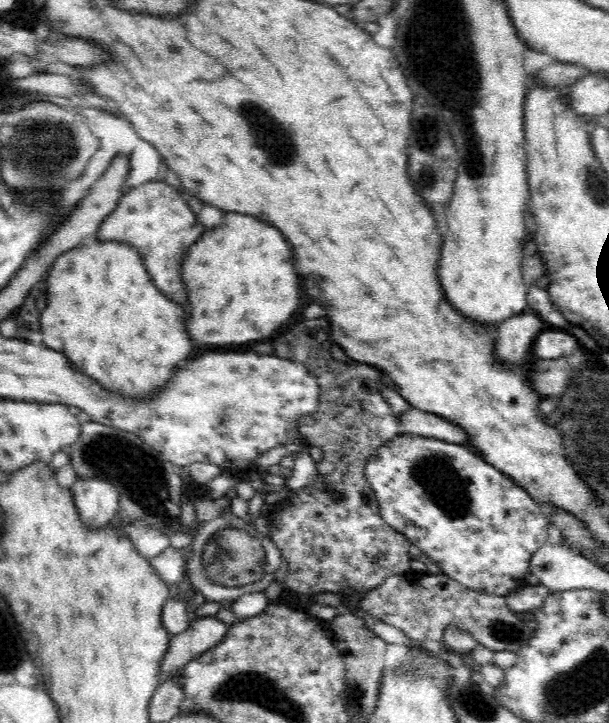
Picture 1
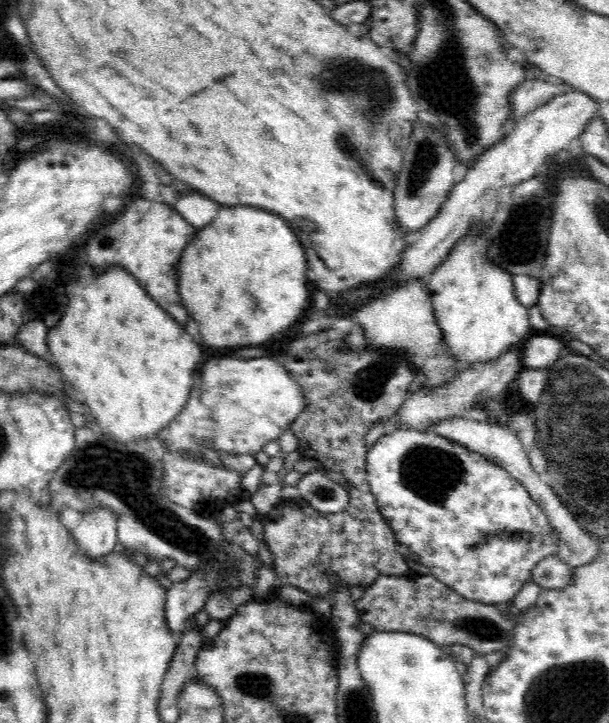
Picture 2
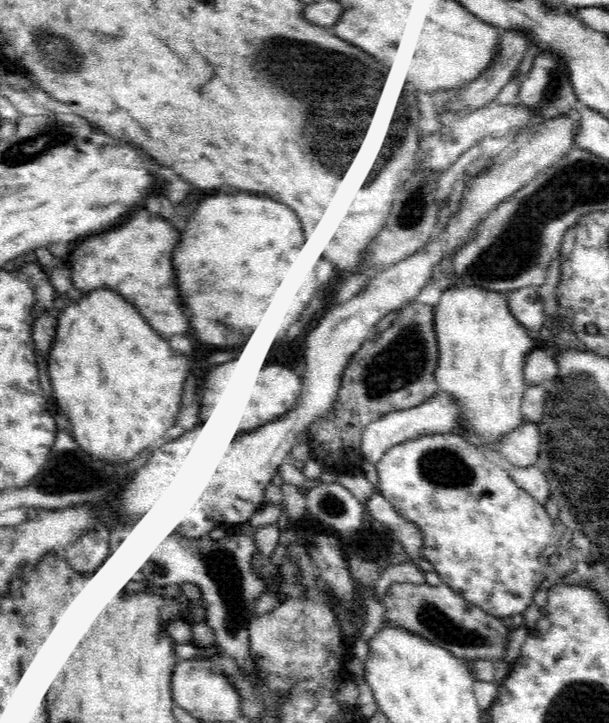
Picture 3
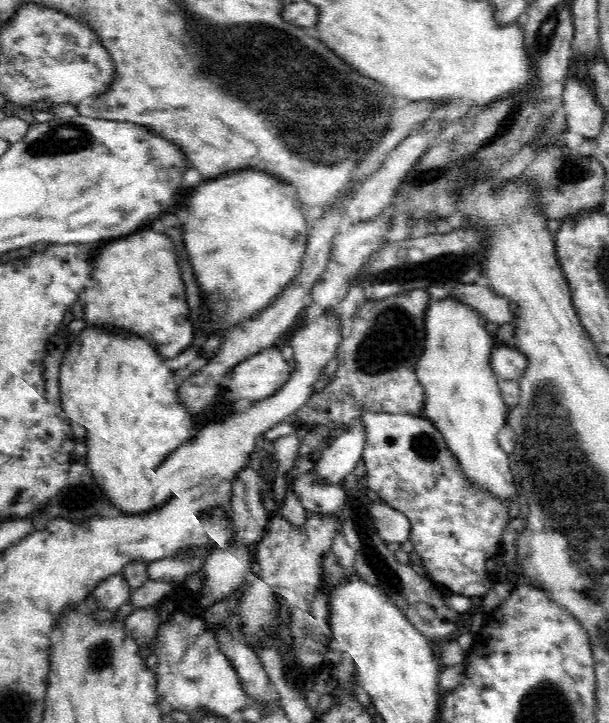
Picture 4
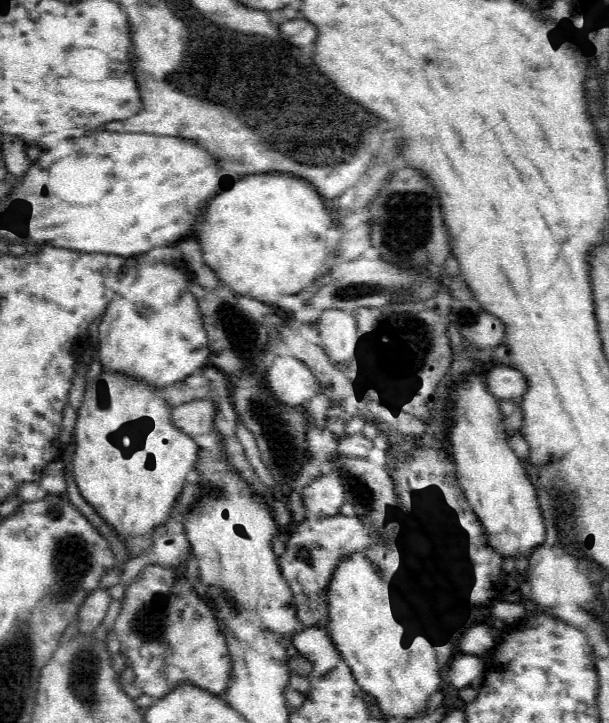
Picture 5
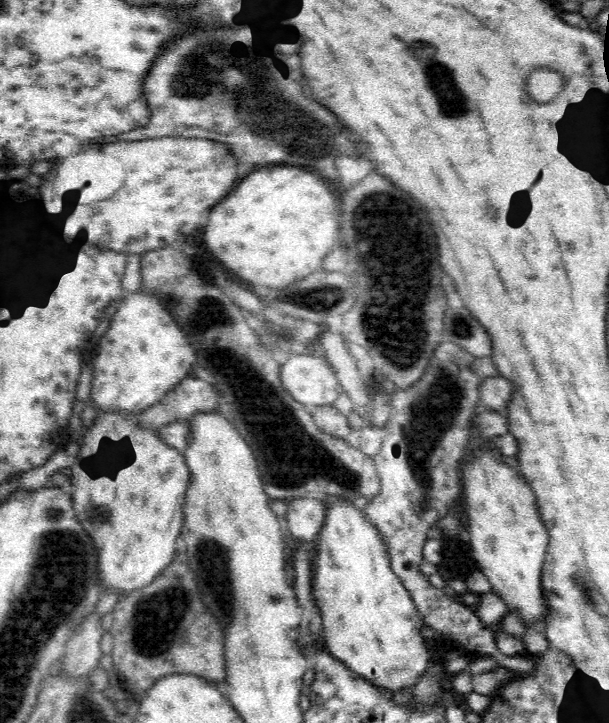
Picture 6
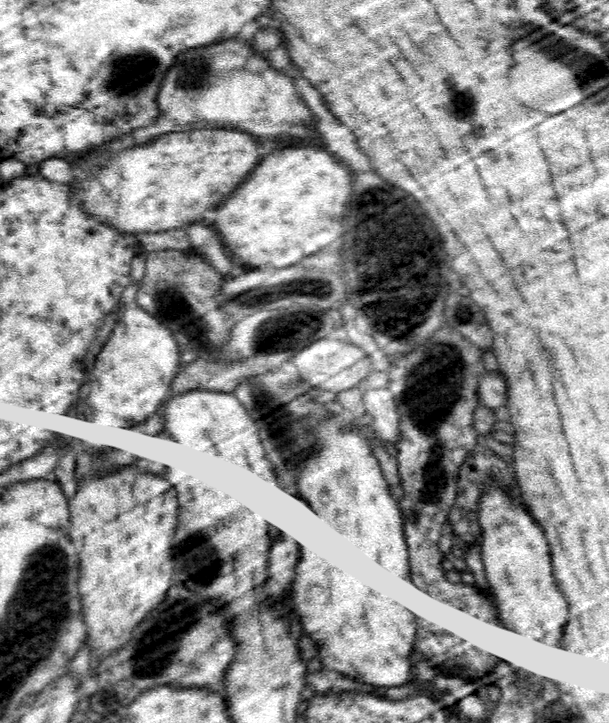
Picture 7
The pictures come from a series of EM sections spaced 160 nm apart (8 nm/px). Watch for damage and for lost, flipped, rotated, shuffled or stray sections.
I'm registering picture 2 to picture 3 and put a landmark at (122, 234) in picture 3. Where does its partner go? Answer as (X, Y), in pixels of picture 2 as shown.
(136, 242)

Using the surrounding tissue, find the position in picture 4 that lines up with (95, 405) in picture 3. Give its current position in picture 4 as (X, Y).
(96, 402)

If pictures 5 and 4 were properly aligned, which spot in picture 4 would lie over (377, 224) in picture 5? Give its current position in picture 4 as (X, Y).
(365, 214)

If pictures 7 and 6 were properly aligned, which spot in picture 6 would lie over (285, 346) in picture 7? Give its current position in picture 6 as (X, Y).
(280, 357)

